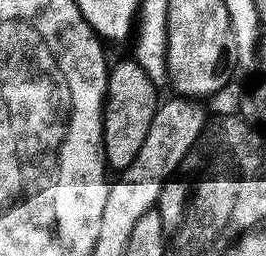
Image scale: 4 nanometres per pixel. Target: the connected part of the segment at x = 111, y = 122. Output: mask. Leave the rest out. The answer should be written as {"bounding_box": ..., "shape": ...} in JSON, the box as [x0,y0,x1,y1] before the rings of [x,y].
{"bounding_box":[103,58,161,168],"shape":[[[134,58],[123,59],[108,70],[107,94],[103,97],[103,158],[108,168],[133,165],[133,157],[141,153],[145,133],[161,102],[161,95],[155,91],[158,91],[156,83]]]}

